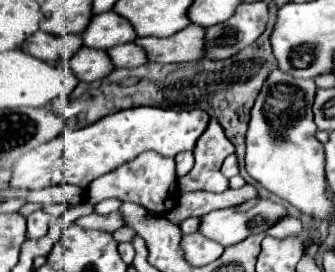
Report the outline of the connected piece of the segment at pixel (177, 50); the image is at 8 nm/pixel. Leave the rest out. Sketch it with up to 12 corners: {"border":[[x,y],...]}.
{"border":[[189,25],[171,37],[137,39],[149,61],[205,57],[205,27]]}

